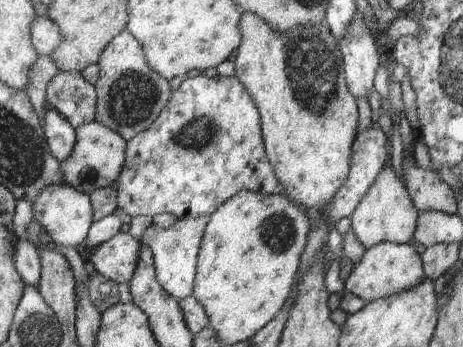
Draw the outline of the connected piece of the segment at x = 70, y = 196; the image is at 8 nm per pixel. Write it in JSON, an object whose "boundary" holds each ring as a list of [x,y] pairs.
{"boundary":[[[69,185],[46,186],[32,202],[34,221],[48,234],[51,242],[68,248],[81,249],[94,221],[94,208],[90,196],[77,192]]]}

